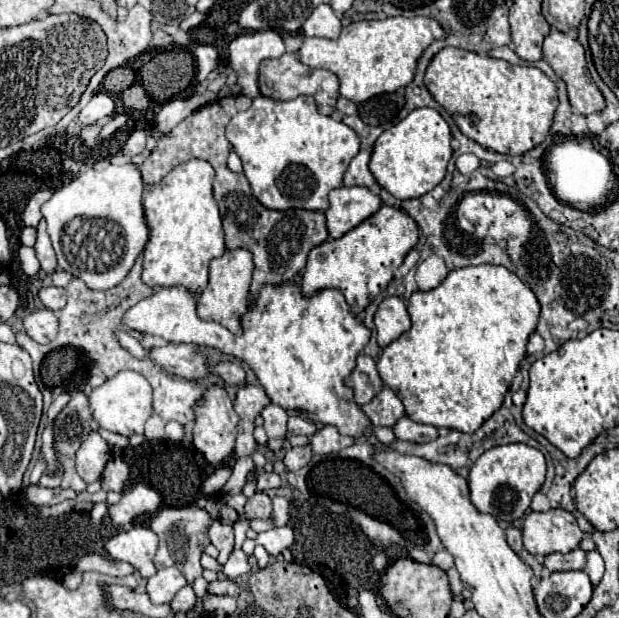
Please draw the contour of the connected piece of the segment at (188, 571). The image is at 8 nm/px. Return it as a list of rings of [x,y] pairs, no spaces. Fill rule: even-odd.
[[[196,505],[190,507],[164,507],[160,511],[154,513],[154,517],[150,517],[146,521],[148,529],[152,529],[158,535],[158,553],[156,553],[156,567],[168,567],[168,565],[176,565],[188,579],[188,583],[192,583],[196,577],[202,575],[202,565],[200,565],[200,557],[206,545],[210,545],[210,537],[208,537],[208,529],[212,527],[214,519],[212,515]]]

